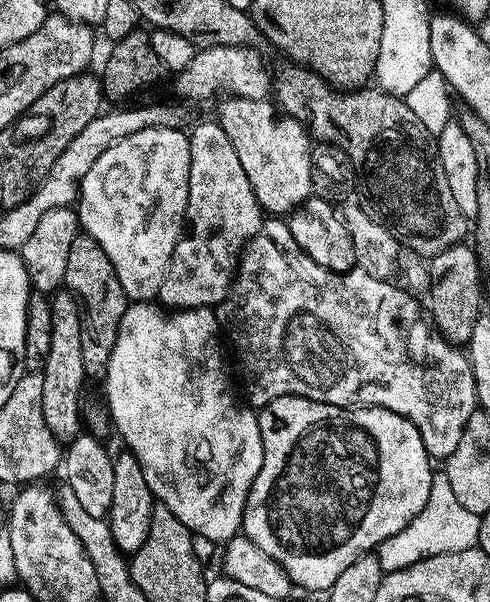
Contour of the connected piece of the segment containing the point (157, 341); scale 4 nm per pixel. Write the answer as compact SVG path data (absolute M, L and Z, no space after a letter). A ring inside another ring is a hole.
M153 301L130 302L126 306L117 330L115 349L111 349L103 386L105 386L105 399L109 402L108 418L117 426L117 431L121 434L122 441L125 442L124 446L132 451L139 461L139 465L147 477L147 485L152 489L154 496L164 506L169 507L171 513L175 513L175 517L179 517L179 521L183 521L183 525L189 528L190 532L196 533L198 536L201 534L203 538L221 545L242 530L245 502L259 471L259 465L262 464L262 441L257 415L248 406L240 407L236 397L233 396L232 389L229 388L229 371L225 368L224 357L221 356L221 343L217 340L218 331L219 324L213 307L187 307L166 313Z

